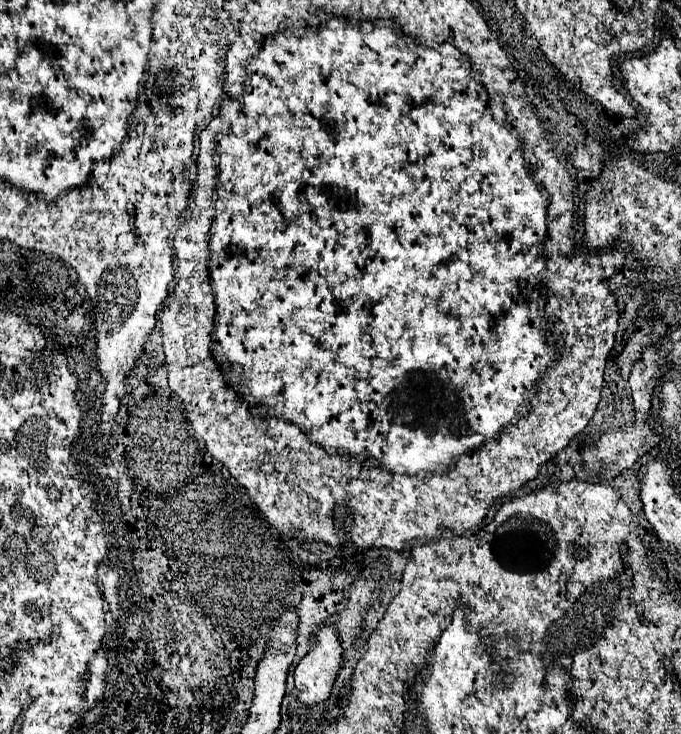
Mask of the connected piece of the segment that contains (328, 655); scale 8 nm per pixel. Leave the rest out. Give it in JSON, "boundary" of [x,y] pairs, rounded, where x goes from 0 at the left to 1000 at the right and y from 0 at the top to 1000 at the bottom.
{"boundary":[[[486,849],[474,851],[465,862],[465,881],[445,895],[430,917],[436,955],[445,963],[457,963],[483,950],[492,920],[501,909],[501,879],[495,860]]]}

